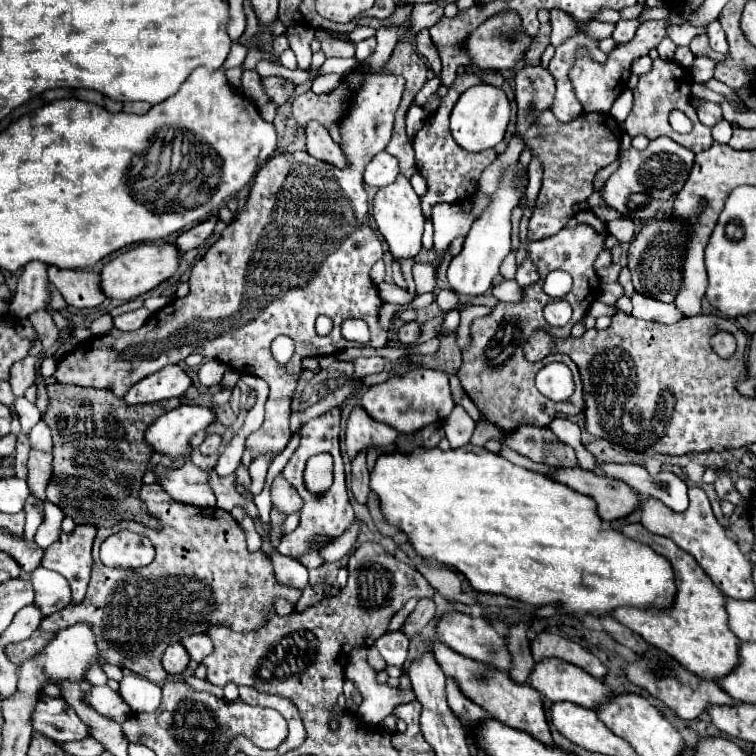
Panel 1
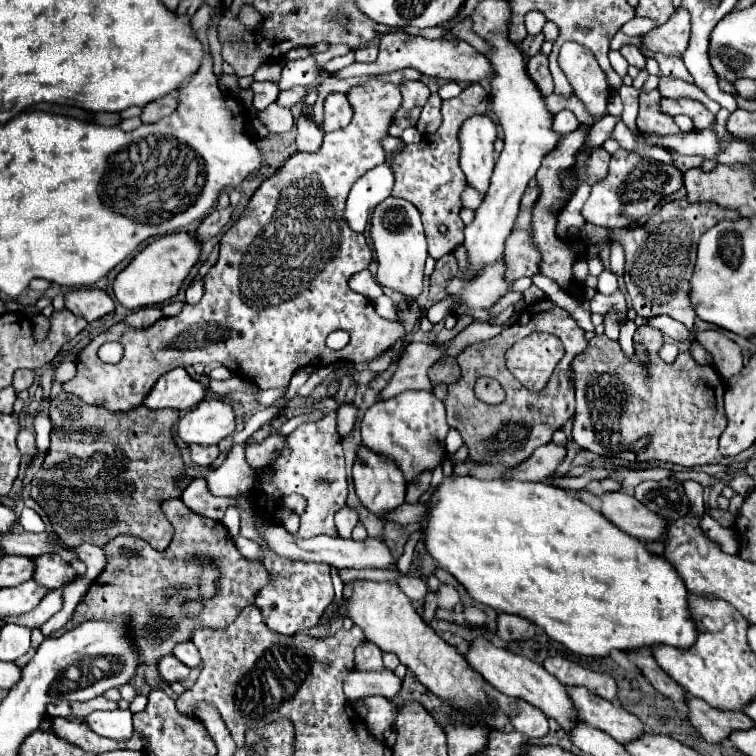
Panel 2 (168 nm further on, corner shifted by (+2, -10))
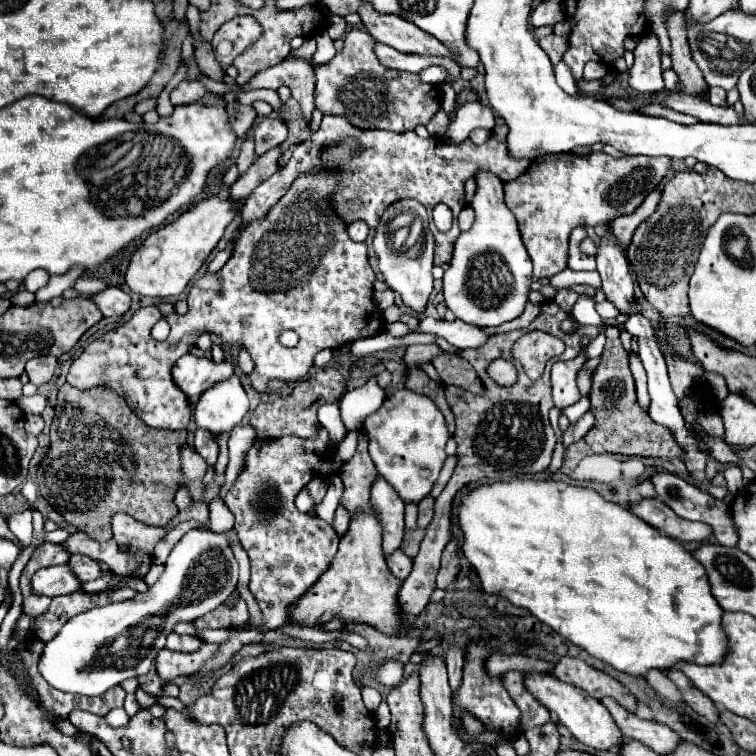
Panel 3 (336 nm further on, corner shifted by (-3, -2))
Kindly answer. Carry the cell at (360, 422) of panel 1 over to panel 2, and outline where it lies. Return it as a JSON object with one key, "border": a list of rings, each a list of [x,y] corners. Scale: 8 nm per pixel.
{"border":[[[364,445],[356,451],[352,477],[360,503],[378,519],[384,519],[404,503],[404,475],[396,471],[394,463],[380,459],[380,455],[368,451]]]}

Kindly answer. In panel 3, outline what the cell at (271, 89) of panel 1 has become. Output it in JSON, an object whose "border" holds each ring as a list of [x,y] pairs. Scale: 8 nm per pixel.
{"border":[[[349,29],[345,47],[329,63],[315,67],[315,103],[321,111],[347,115],[361,129],[411,131],[427,121],[441,107],[437,85],[427,85],[417,73],[385,69],[373,53],[373,37],[361,29]]]}

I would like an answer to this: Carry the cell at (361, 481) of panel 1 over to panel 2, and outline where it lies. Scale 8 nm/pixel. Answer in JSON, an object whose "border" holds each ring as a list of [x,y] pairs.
{"border":[[[340,509],[340,511],[336,511],[334,523],[336,523],[338,535],[340,535],[342,539],[350,539],[350,533],[352,533],[354,525],[358,523],[358,513],[356,513],[356,509]]]}

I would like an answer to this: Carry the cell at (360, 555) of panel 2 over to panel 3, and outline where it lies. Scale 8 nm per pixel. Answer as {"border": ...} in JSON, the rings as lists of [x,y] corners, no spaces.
{"border":[[[397,549],[393,555],[389,555],[387,565],[389,565],[389,569],[391,569],[391,573],[393,573],[395,577],[399,577],[399,579],[407,579],[407,575],[411,573],[411,565],[413,565],[413,561],[411,561],[401,549]]]}

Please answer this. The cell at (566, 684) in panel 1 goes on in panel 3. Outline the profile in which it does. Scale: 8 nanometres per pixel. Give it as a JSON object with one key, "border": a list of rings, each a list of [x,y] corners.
{"border":[[[601,699],[601,703],[609,709],[613,721],[617,723],[617,727],[627,739],[641,741],[643,745],[651,747],[659,755],[671,753],[677,747],[677,741],[681,741],[681,737],[675,731],[671,731],[667,725],[639,719],[635,713],[625,711],[625,707],[621,707],[615,699]]]}

